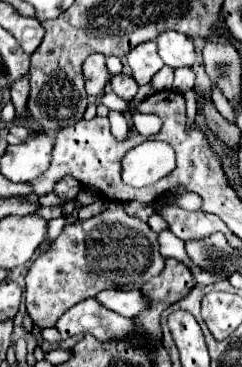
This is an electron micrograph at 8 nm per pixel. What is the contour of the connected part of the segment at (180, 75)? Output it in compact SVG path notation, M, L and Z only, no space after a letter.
M178 68L176 78L174 78L174 90L176 92L186 92L195 86L195 74L190 68Z

